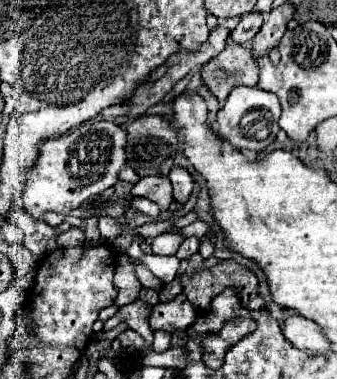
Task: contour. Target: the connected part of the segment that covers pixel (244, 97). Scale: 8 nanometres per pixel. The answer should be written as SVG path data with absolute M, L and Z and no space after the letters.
M234 87L226 99L226 105L218 111L218 135L230 141L238 149L264 149L262 145L272 139L274 129L278 129L280 101L274 93L262 91L260 87Z

